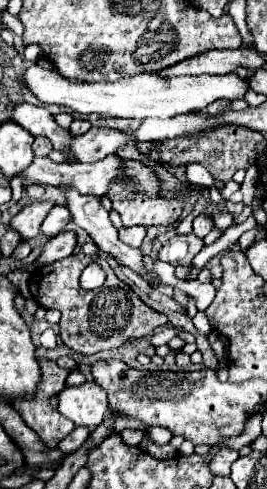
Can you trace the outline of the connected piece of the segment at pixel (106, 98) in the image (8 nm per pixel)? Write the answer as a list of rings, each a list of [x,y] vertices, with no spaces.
[[[37,64],[29,66],[21,76],[23,86],[43,104],[61,104],[73,108],[77,114],[101,114],[115,118],[173,118],[187,112],[197,112],[219,98],[239,100],[249,90],[249,82],[237,78],[235,74],[227,76],[173,76],[161,78],[157,74],[137,74],[121,78],[117,82],[79,82],[61,76],[57,70],[43,70]]]

